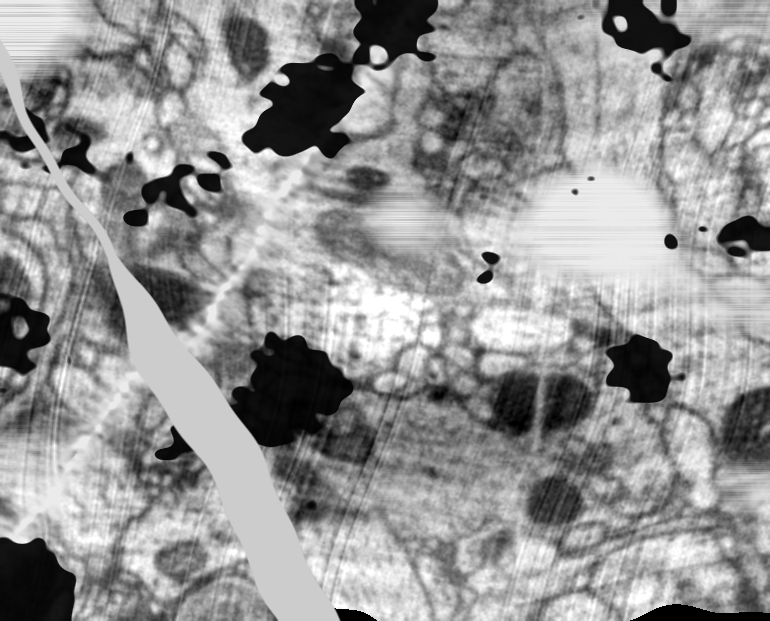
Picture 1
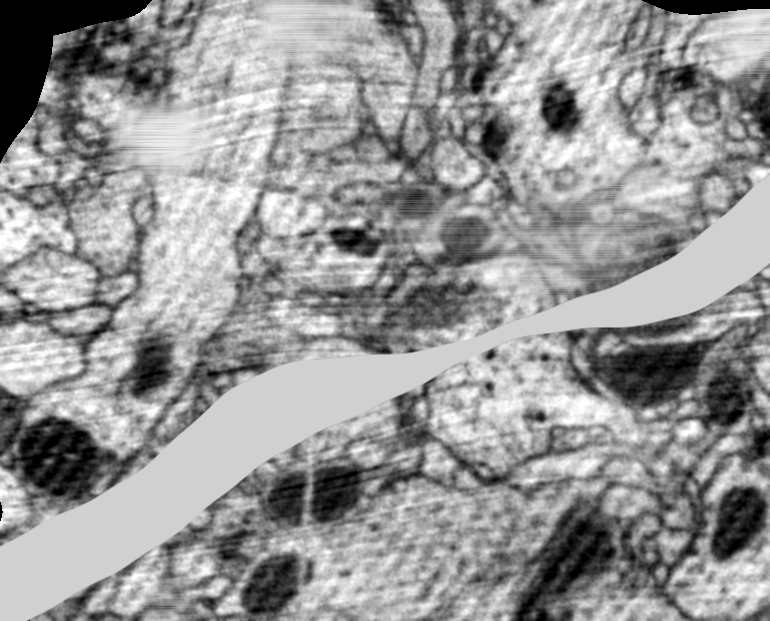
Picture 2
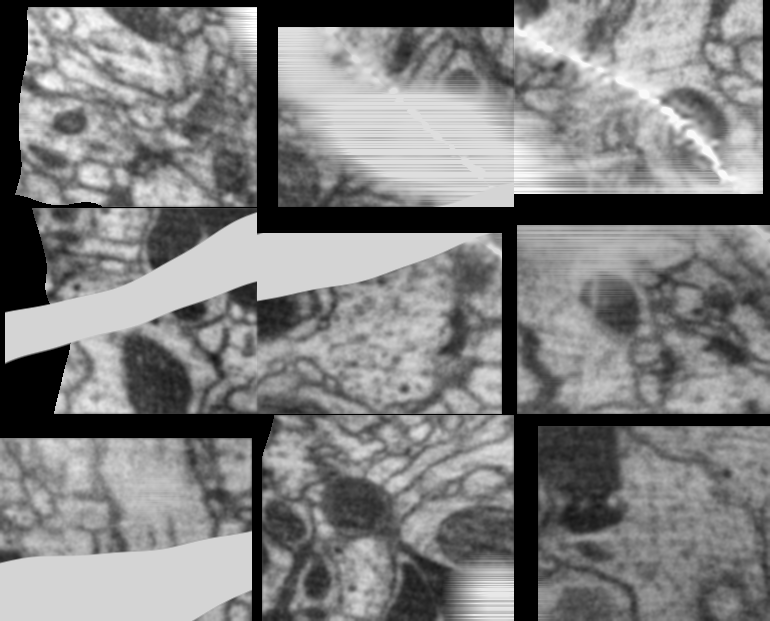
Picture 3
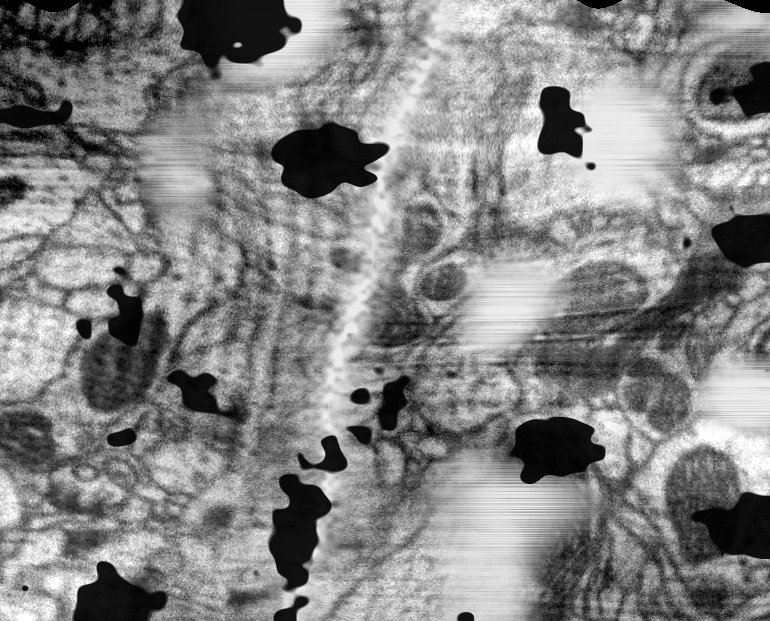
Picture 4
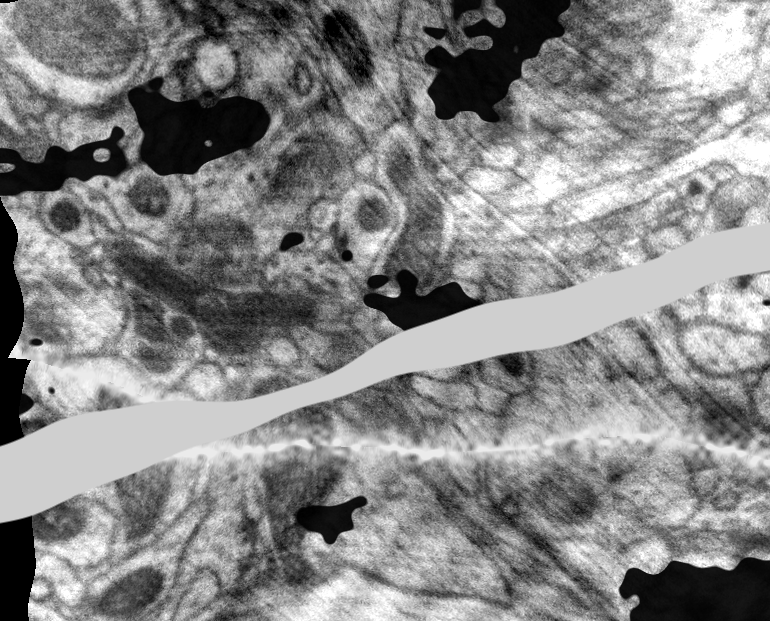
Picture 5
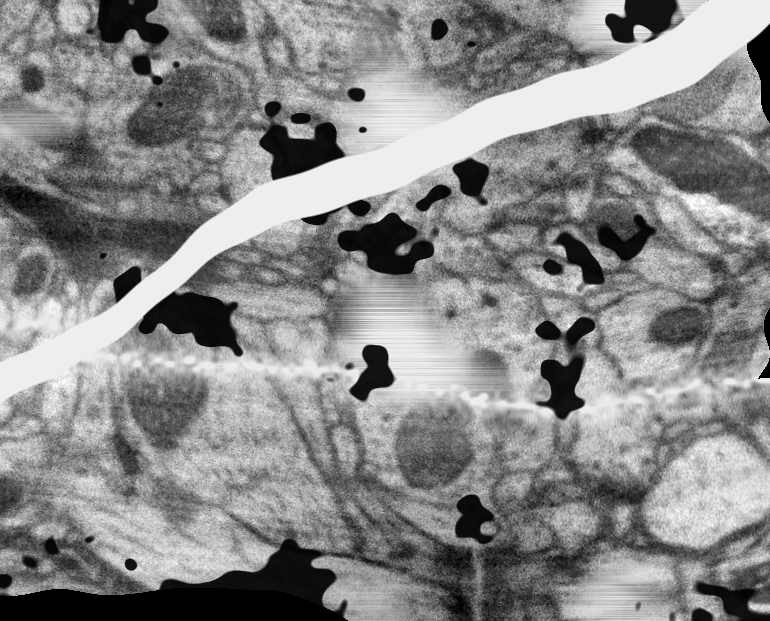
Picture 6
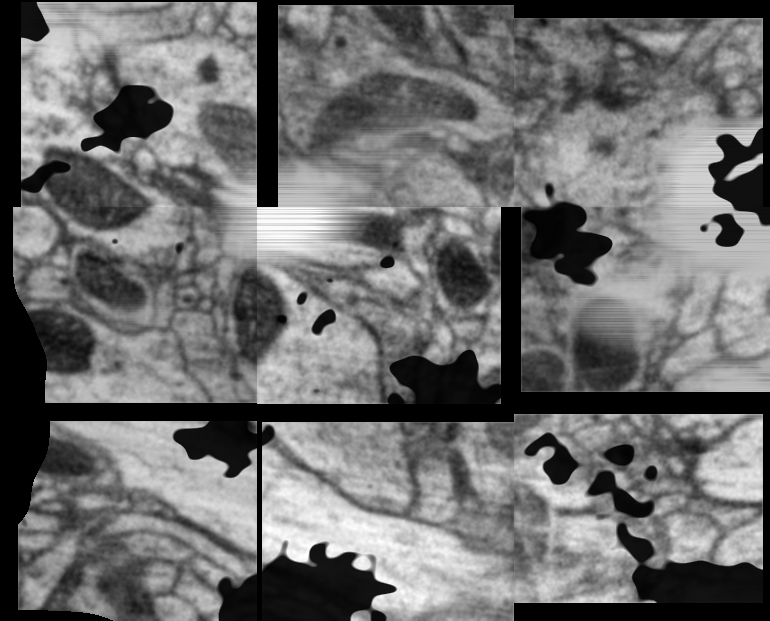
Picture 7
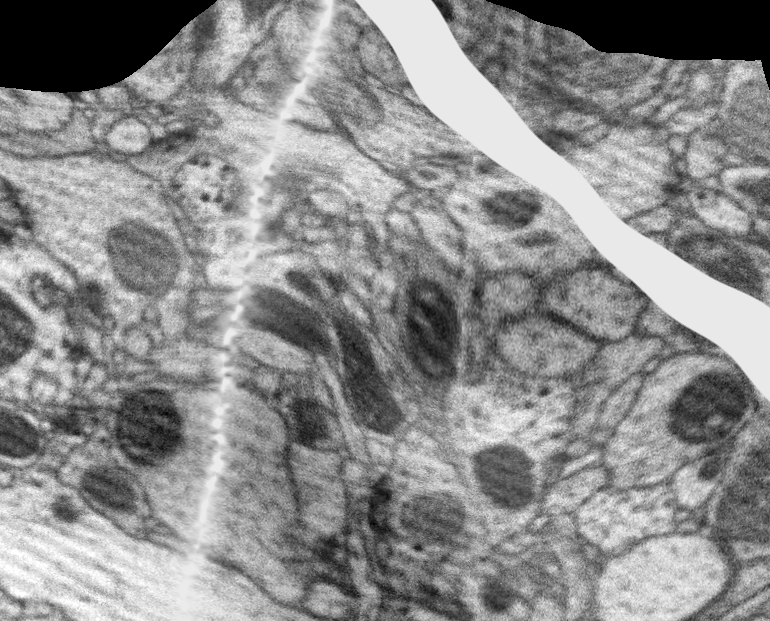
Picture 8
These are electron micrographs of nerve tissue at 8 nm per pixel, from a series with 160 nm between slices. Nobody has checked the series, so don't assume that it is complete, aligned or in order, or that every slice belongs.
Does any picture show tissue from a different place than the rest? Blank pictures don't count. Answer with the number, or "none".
none

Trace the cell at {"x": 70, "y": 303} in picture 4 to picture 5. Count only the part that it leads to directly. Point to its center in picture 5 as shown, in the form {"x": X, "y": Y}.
{"x": 721, "y": 352}

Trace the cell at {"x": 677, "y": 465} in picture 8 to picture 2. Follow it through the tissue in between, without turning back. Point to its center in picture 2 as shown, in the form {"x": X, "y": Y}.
{"x": 23, "y": 357}

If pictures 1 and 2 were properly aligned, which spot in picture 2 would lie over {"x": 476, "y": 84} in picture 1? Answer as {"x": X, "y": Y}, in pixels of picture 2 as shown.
{"x": 374, "y": 109}

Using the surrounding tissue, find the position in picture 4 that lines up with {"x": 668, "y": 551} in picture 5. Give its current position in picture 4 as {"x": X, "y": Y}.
{"x": 177, "y": 527}

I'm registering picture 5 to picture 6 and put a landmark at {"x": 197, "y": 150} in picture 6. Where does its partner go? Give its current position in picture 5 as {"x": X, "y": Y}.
{"x": 319, "y": 215}

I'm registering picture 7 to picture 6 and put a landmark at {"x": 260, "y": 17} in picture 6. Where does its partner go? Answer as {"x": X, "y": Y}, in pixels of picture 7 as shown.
{"x": 448, "y": 30}

